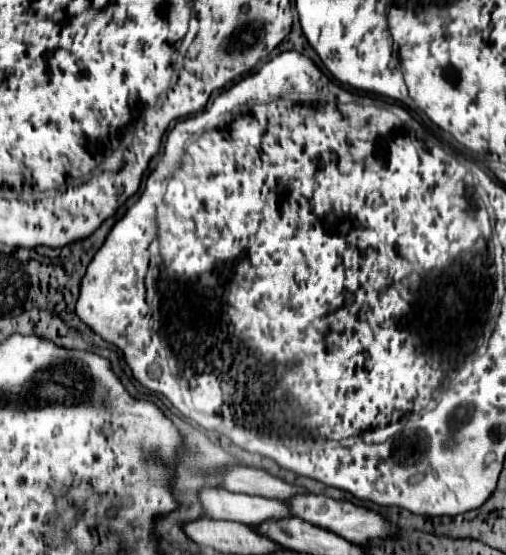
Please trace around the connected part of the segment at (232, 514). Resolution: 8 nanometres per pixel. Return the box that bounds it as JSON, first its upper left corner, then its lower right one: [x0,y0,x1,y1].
[200,490,292,526]

